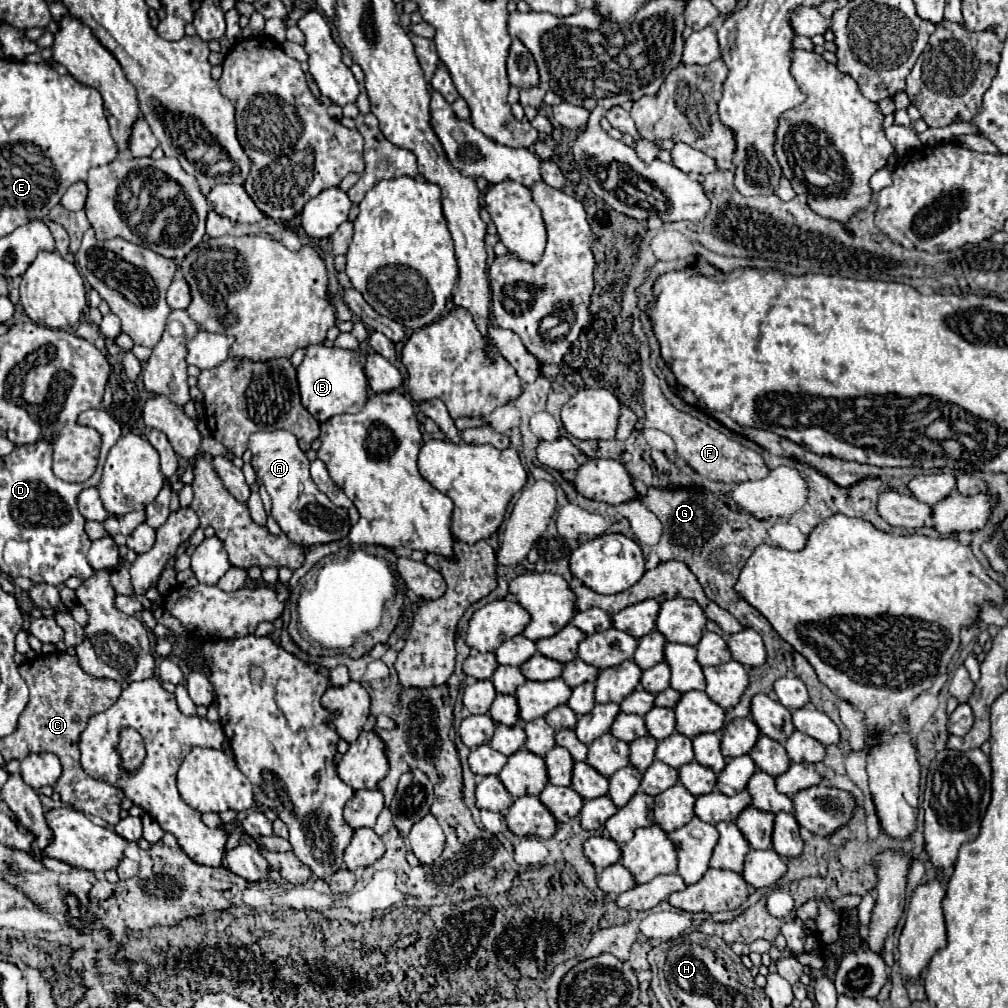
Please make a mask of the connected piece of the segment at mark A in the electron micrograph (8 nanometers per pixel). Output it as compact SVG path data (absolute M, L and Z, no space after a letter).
M288 430L254 432L250 436L250 450L252 450L252 466L256 470L256 476L266 486L272 498L272 516L292 542L314 546L314 544L336 542L348 536L350 532L348 512L332 504L328 496L324 496L316 488L308 472L310 460L298 448L296 436L292 436L292 432Z

